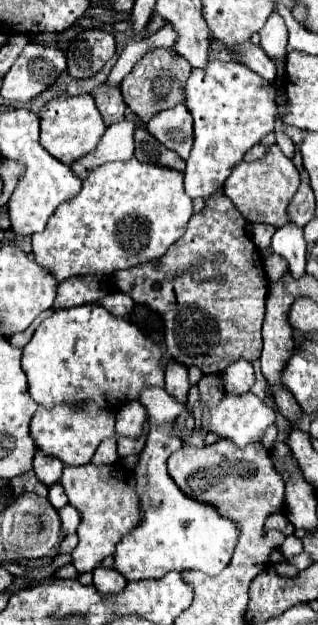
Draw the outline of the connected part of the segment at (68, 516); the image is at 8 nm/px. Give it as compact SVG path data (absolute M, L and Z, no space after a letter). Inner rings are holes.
M72 505L62 507L58 513L60 513L60 521L62 521L62 531L64 531L66 535L76 533L76 529L78 529L78 525L80 525L80 513L78 513Z

